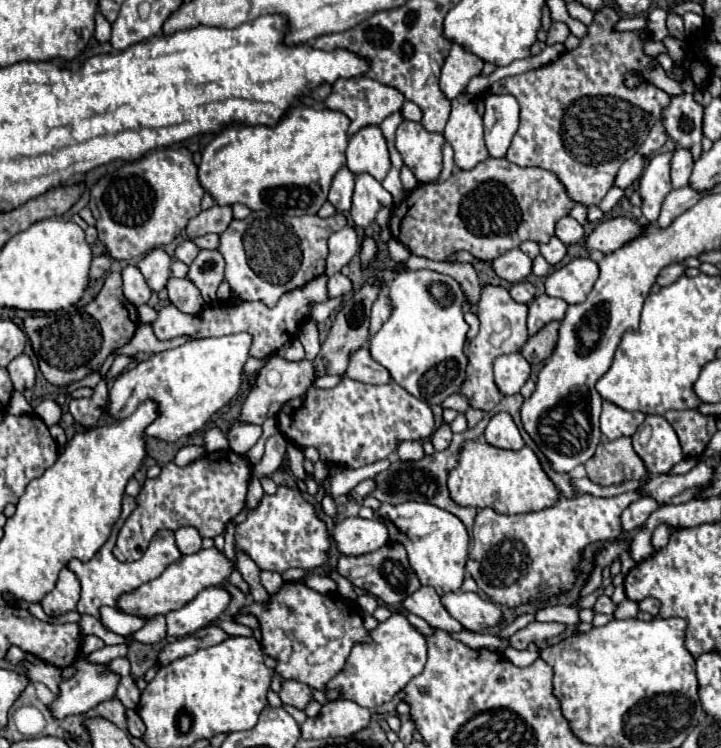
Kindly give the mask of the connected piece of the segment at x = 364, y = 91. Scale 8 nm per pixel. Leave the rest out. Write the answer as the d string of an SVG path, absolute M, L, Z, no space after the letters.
M350 77L350 79L338 79L332 85L332 93L328 95L328 99L324 103L326 103L328 109L342 111L344 115L350 117L352 123L350 123L348 135L352 137L362 127L366 127L366 125L380 125L384 121L384 117L388 117L390 113L400 111L402 103L404 103L404 97L400 97L400 91L396 91L396 89L392 89L388 85L382 85L382 83L374 81L374 79Z

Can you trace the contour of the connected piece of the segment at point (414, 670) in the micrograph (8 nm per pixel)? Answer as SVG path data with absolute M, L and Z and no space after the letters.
M392 613L388 621L378 623L378 627L370 631L370 637L370 643L354 643L344 669L324 687L328 701L350 699L362 707L374 709L388 703L412 677L422 673L426 665L426 639L408 623L406 617Z

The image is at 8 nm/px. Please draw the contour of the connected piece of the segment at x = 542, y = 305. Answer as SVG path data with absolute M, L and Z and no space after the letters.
M548 295L536 297L528 305L528 337L536 335L550 321L562 321L566 315L566 309L568 309L566 301L560 301Z

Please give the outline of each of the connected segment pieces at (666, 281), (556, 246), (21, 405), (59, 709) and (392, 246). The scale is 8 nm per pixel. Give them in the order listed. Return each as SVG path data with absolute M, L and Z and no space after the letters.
M674 263L674 265L668 265L662 269L662 273L658 275L658 285L660 287L666 287L666 285L672 285L678 277L682 277L686 271L686 267L682 263Z
M552 237L548 243L542 243L540 245L540 255L550 263L550 265L556 265L560 263L568 253L568 247L558 239L558 237Z
M14 391L12 399L10 399L10 405L8 405L8 411L12 415L24 415L24 413L32 413L32 407L30 407L30 403L24 399L24 395L20 391Z
M78 659L74 667L76 667L74 677L60 683L60 693L56 701L50 705L56 717L86 713L98 703L108 701L116 695L120 675L110 671L108 665Z
M394 237L386 243L386 253L388 253L388 257L394 259L394 261L406 261L406 259L410 257L408 247L406 247L404 243L400 243L398 239L394 239Z

